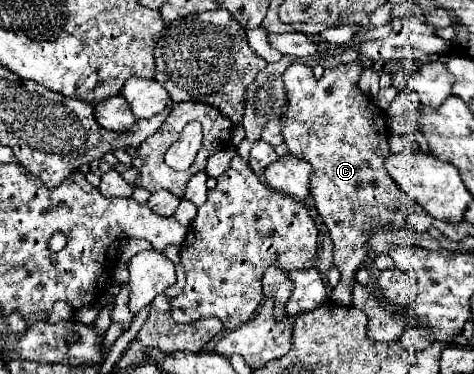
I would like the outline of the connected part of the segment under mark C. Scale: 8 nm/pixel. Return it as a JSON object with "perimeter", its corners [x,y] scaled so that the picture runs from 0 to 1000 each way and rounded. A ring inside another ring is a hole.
{"perimeter":[[[753,166],[715,171],[707,182],[686,182],[673,214],[660,209],[660,187],[639,171],[614,171],[601,198],[601,246],[605,246],[605,289],[593,316],[593,358],[614,412],[648,428],[660,444],[652,513],[665,540],[665,561],[677,594],[690,604],[698,647],[703,647],[703,690],[707,711],[719,727],[719,754],[703,770],[698,802],[736,818],[741,813],[741,770],[753,722],[774,695],[774,642],[783,636],[791,610],[846,610],[854,604],[863,529],[842,508],[842,497],[821,476],[812,455],[812,422],[821,417],[821,342],[812,332],[812,299],[757,241],[753,214],[766,182]]]}

